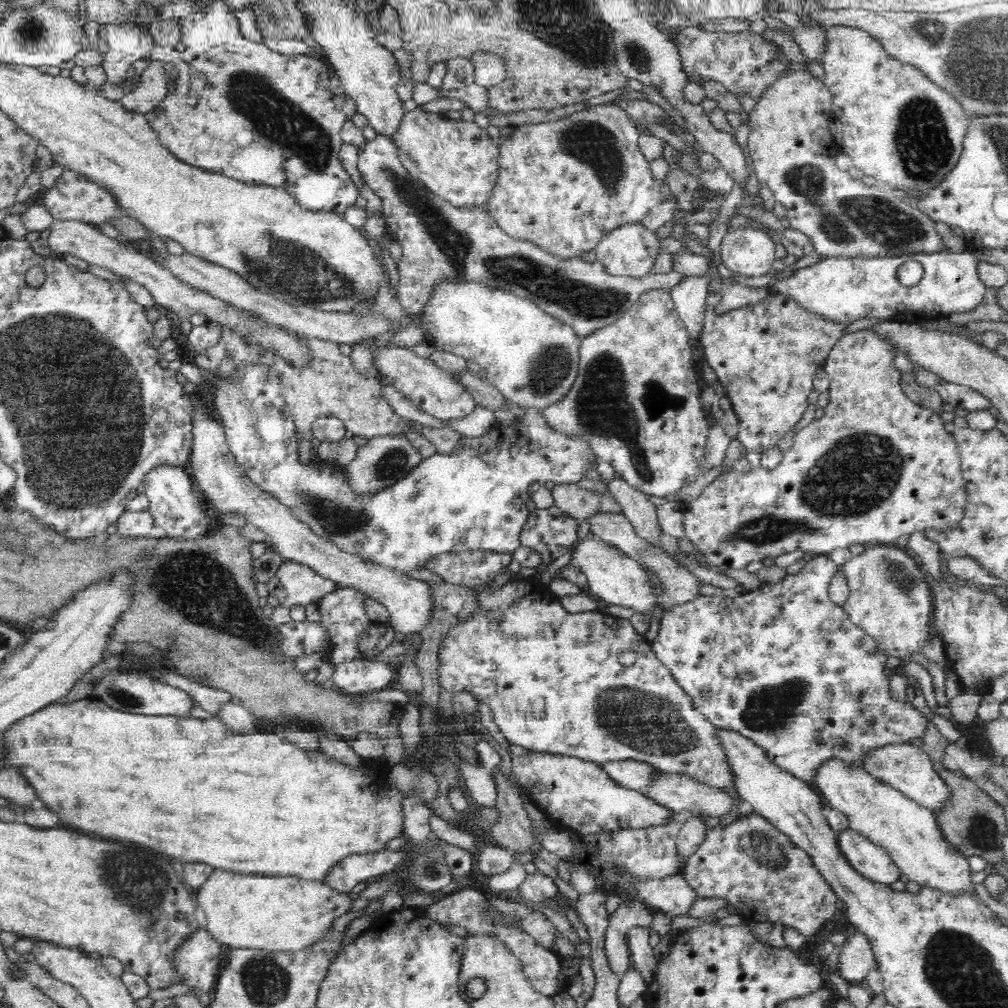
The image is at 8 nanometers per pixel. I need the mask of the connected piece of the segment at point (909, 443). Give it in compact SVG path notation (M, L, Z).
M872 328L848 332L837 345L831 350L826 359L824 369L830 377L829 402L824 408L824 416L815 419L812 424L802 428L793 436L793 445L790 451L783 454L782 463L773 470L768 470L762 466L752 470L737 472L731 469L730 472L718 476L710 482L696 500L689 504L679 503L683 513L685 537L696 546L696 550L702 554L708 563L716 566L719 571L740 570L746 568L750 562L762 562L764 558L778 558L782 554L802 550L813 552L817 555L827 555L836 548L851 548L852 546L865 545L876 547L879 545L896 545L896 540L900 536L909 536L915 532L925 532L932 528L934 530L950 530L962 519L964 505L966 502L966 487L963 486L961 459L958 443L953 433L944 428L944 420L940 413L925 408L912 402L902 386L902 372L896 368L894 360L898 356L897 343L890 339L888 335Z

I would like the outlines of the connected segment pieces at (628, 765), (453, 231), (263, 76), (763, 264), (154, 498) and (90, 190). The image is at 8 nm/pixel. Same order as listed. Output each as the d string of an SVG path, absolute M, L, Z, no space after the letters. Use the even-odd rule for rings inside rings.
M638 759L611 760L599 764L601 769L620 786L645 792L660 773L649 762Z
M376 135L374 140L366 143L357 158L357 168L362 178L382 200L380 214L384 217L387 232L393 241L400 244L403 250L402 260L398 262L399 286L397 290L398 304L407 313L422 313L434 292L443 284L464 286L478 283L494 290L506 290L523 299L537 304L540 309L569 324L581 338L594 330L616 322L635 302L652 290L661 290L671 294L674 286L686 278L685 274L673 271L656 273L650 271L641 277L612 276L608 274L600 262L584 262L580 257L558 259L547 254L528 241L518 240L506 234L494 222L484 205L473 207L457 207L448 201L432 194L420 182L407 175L406 169L399 159L396 145L386 135Z
M222 4L226 12L222 10L205 10L204 12L194 11L186 18L180 20L180 28L182 30L190 30L190 32L182 32L182 44L183 48L174 48L174 46L156 47L154 40L148 30L142 31L136 30L136 25L133 23L124 24L110 24L102 25L99 28L98 33L98 52L104 56L104 62L102 62L103 69L106 71L106 82L110 84L122 84L126 71L133 66L136 61L152 61L160 60L160 62L171 62L178 68L178 78L174 80L174 92L168 91L165 97L155 106L154 110L150 110L146 114L147 122L150 127L154 129L154 132L158 135L160 142L174 156L178 157L182 161L190 163L190 165L198 166L207 171L215 171L220 174L226 175L228 178L235 178L240 182L250 185L268 185L273 187L282 187L286 189L288 193L293 194L297 198L300 206L305 207L306 210L325 210L334 211L334 213L342 214L349 206L356 205L357 198L361 195L360 190L354 188L352 181L350 180L348 173L344 169L342 163L340 163L340 146L342 146L341 130L348 121L348 116L342 109L342 102L345 102L345 96L337 95L332 92L329 87L330 75L328 74L328 67L314 55L306 54L281 54L271 50L265 43L250 44L250 40L244 39L243 32L240 32L239 21L236 20L235 10L232 8L226 8ZM222 24L234 24L232 28L234 30L222 30Z
M736 228L722 238L720 257L726 268L739 275L764 276L777 259L776 242L764 230Z
M159 463L144 476L143 493L149 499L149 512L154 525L164 529L165 536L173 539L195 539L206 535L208 516L205 514L205 502L194 497L190 472L186 467L173 463Z
M63 170L60 180L46 190L44 194L44 206L55 220L75 220L83 223L109 224L110 218L122 218L125 216L117 207L115 198L100 185L91 184L81 174L71 170Z

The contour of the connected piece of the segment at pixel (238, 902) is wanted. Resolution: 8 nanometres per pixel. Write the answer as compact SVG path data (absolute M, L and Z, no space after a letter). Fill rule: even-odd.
M215 868L198 887L196 904L206 914L206 930L230 950L296 951L318 942L335 918L353 910L354 900L349 892L340 892L324 881L306 880L298 875L265 875Z

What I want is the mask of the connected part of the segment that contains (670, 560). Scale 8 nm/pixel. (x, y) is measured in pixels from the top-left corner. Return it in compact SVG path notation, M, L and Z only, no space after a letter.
M602 514L588 519L588 522L591 525L591 532L595 538L601 539L606 543L611 543L627 557L643 565L647 571L649 570L653 574L654 578L657 578L658 585L662 589L660 602L663 610L670 610L676 608L676 606L686 605L688 602L696 601L699 597L703 596L701 579L688 570L688 567L681 565L676 557L662 550L662 547L652 545L644 537L640 537L626 516Z

